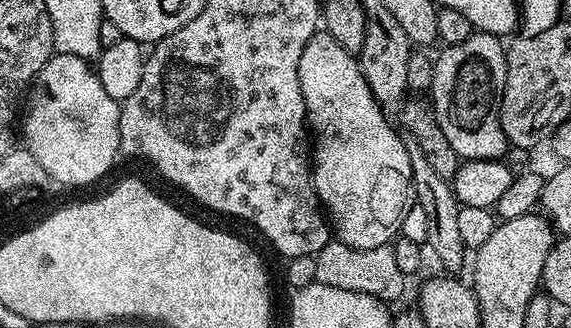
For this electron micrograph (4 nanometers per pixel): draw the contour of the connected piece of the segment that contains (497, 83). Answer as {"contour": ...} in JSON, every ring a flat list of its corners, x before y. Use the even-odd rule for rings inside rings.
{"contour":[[475,30,469,38,465,38,465,42,448,44,442,50,444,52,439,57,434,57,433,82,429,89,429,104,434,108,437,122,449,138,457,156,463,160,500,159,504,155,502,152,509,148,499,121,499,103,502,100,502,90,506,86,507,49,504,41,491,32]]}

